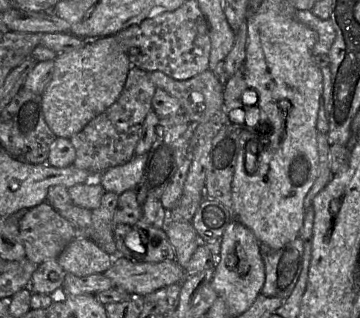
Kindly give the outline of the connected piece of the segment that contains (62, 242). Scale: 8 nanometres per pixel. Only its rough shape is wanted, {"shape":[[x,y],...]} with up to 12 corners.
{"shape":[[43,202],[21,216],[25,258],[58,258],[75,228]]}

